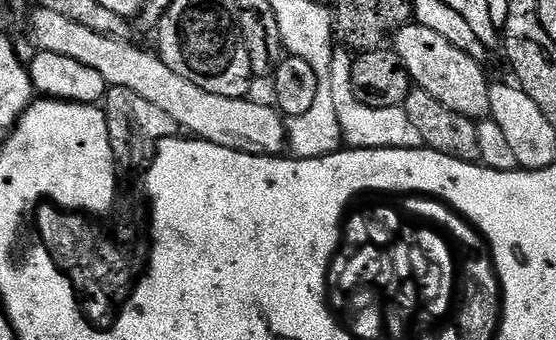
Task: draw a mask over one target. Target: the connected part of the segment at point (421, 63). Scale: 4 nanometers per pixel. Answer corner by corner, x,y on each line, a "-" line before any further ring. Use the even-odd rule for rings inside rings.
407,23
393,34
392,51
400,60
411,82
417,88
428,91
436,103
448,107
448,111
456,111
456,115
464,115
471,119
490,117
490,86
491,78
486,78
483,62
472,59
460,47
452,47
448,39
436,35
436,31
428,27
420,27

